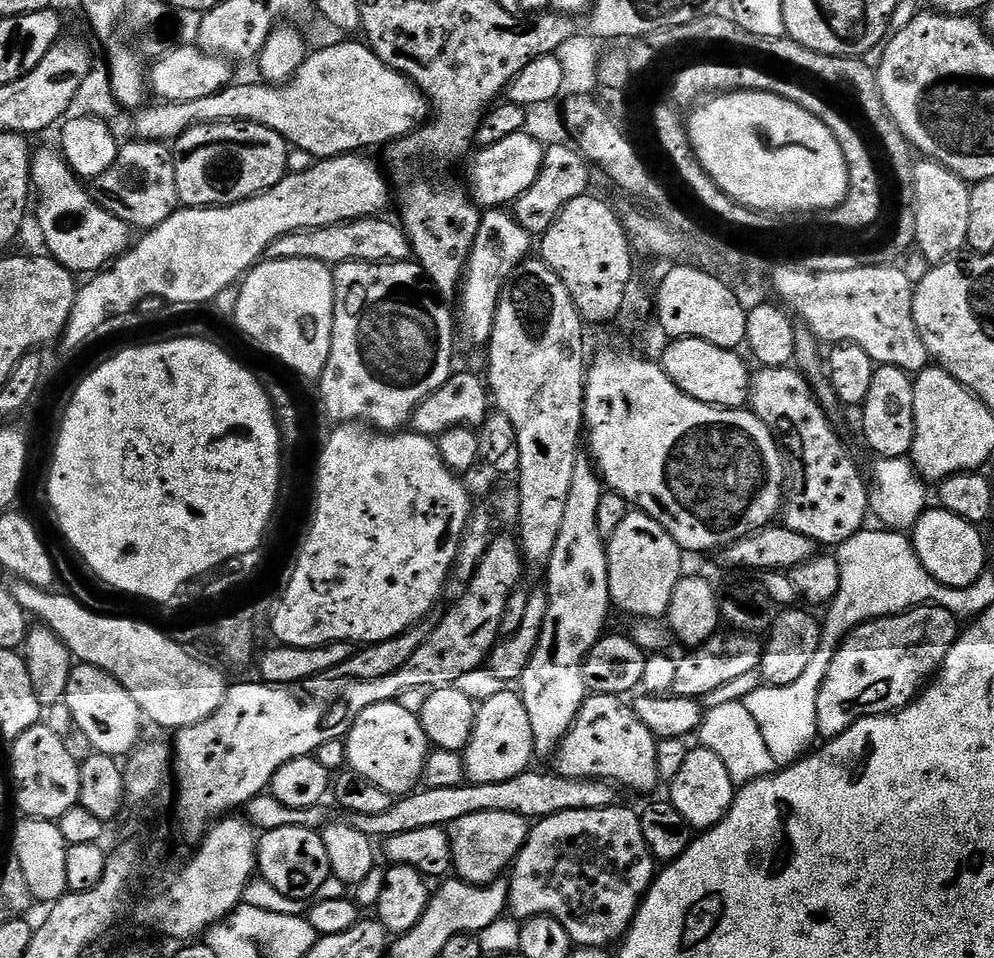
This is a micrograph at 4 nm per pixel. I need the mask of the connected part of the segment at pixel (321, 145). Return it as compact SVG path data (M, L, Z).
M363 41L340 42L311 51L301 68L286 83L230 84L214 95L195 99L194 102L173 104L166 102L158 106L145 107L135 116L136 136L155 142L170 142L179 139L192 127L200 124L221 122L245 122L266 125L274 129L291 147L306 150L316 159L332 159L351 155L370 146L386 146L394 140L408 136L430 116L430 105L420 88L382 62L372 48Z

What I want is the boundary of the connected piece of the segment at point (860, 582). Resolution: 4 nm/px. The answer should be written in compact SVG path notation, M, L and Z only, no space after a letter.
M862 530L845 544L839 545L842 586L827 609L828 617L823 617L820 648L814 654L814 662L806 666L806 674L785 688L763 686L754 689L748 697L743 697L743 704L757 722L777 765L791 766L813 747L812 739L818 736L816 703L820 687L830 670L832 659L836 657L837 648L848 633L869 620L898 616L925 603L920 591L930 584L929 574L916 557L911 539L900 530L868 531Z

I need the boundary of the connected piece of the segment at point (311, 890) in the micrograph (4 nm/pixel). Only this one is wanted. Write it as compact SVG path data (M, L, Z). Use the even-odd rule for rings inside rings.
M296 824L267 829L258 840L256 863L265 882L295 900L311 901L325 882L333 879L330 854L326 854L323 835L311 828L299 828Z

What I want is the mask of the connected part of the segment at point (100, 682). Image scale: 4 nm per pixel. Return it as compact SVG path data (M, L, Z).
M77 663L68 676L62 700L68 703L72 720L80 727L81 734L102 755L124 758L141 743L140 731L146 725L146 717L140 709L140 703L110 673L89 664Z

